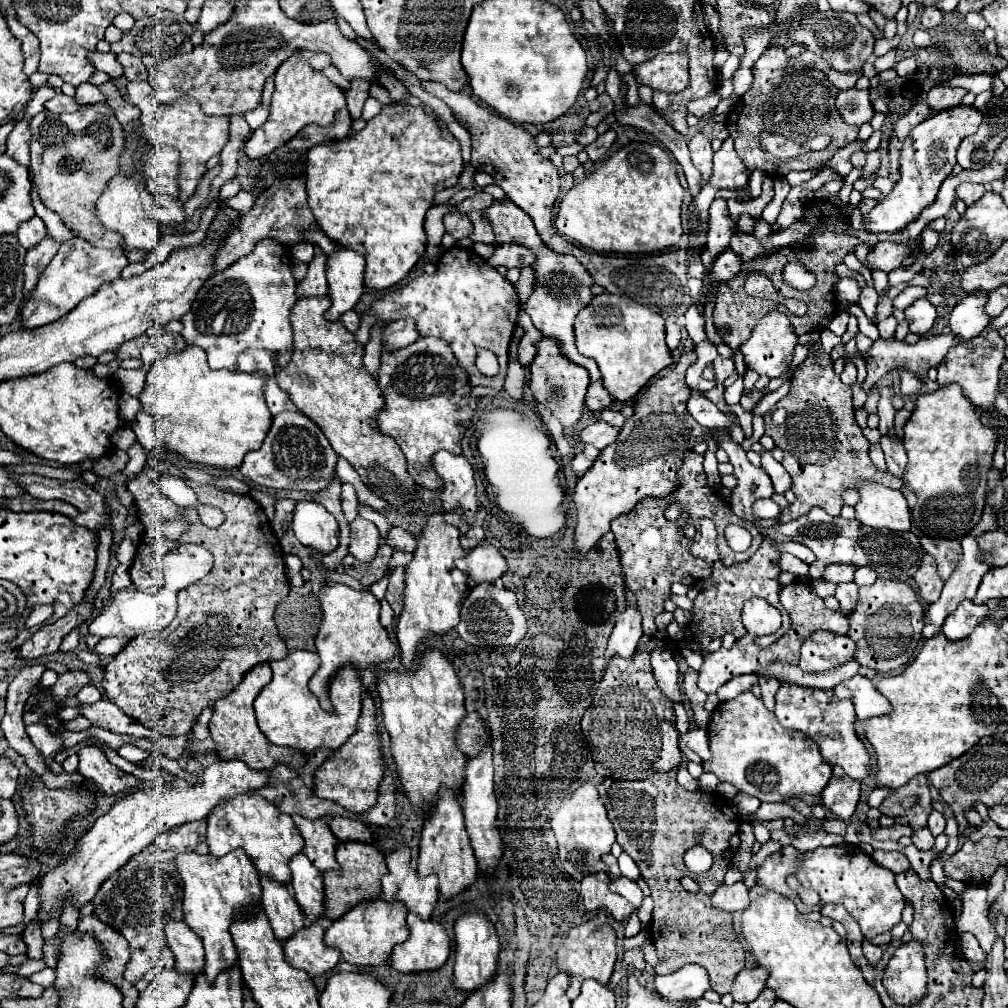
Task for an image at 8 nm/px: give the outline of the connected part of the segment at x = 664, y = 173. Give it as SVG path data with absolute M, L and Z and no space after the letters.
M628 143L604 161L594 173L576 183L560 201L556 229L560 235L596 253L654 253L674 247L682 237L681 211L684 189L668 151L650 143Z

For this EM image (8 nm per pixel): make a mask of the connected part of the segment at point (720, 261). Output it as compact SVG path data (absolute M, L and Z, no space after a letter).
M728 249L714 261L714 271L710 273L716 281L726 281L738 275L740 271L742 271L742 259L732 249Z

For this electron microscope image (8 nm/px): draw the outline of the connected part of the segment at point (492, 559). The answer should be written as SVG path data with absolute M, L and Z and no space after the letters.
M478 545L476 549L468 551L466 557L456 561L456 567L464 571L476 585L480 583L492 585L508 571L508 565L504 563L502 553L492 545Z

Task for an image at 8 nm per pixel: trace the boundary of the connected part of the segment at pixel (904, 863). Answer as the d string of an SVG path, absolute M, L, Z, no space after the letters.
M874 851L872 857L874 857L874 861L878 865L890 869L896 875L908 869L908 859L902 853L898 853L898 851Z

